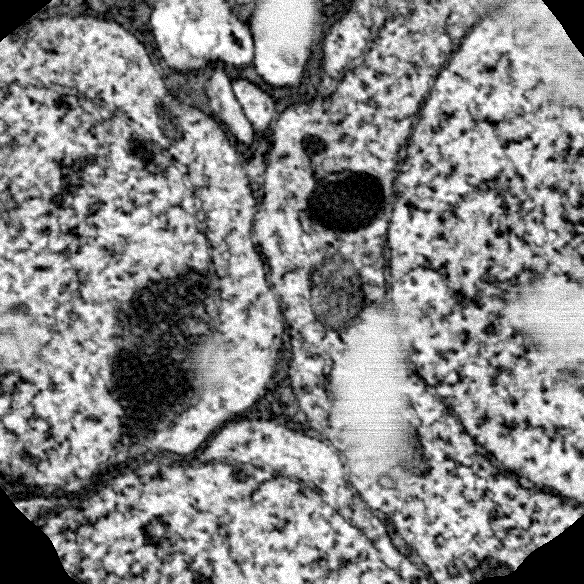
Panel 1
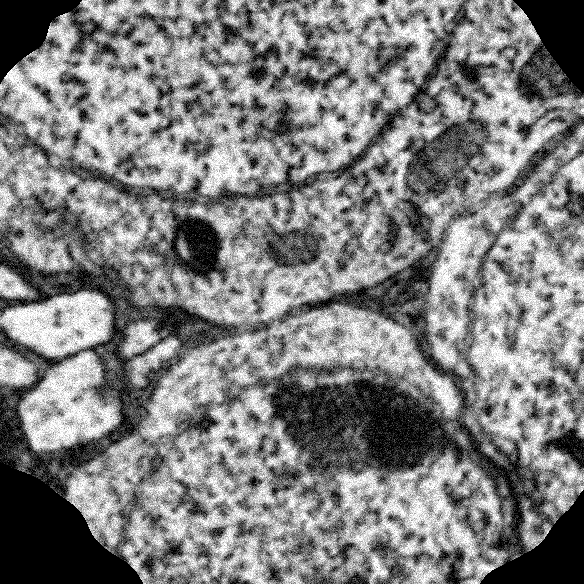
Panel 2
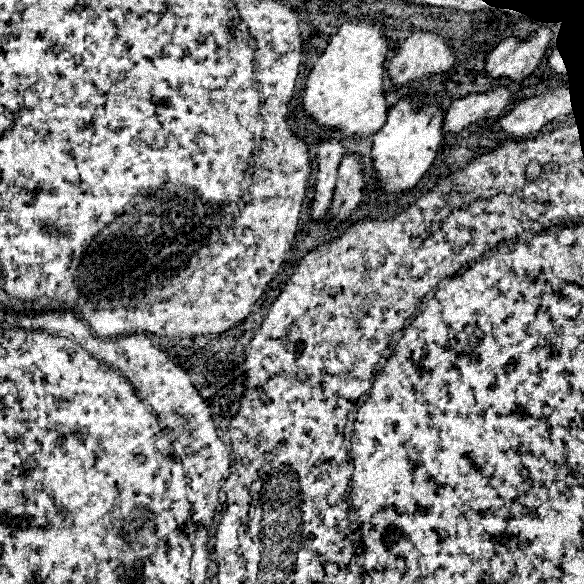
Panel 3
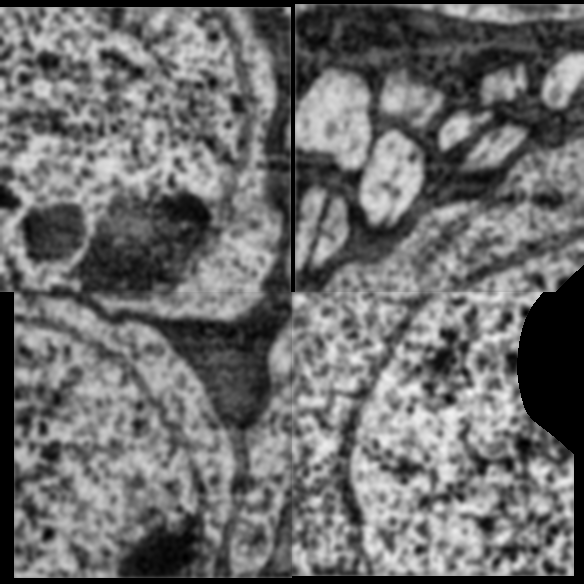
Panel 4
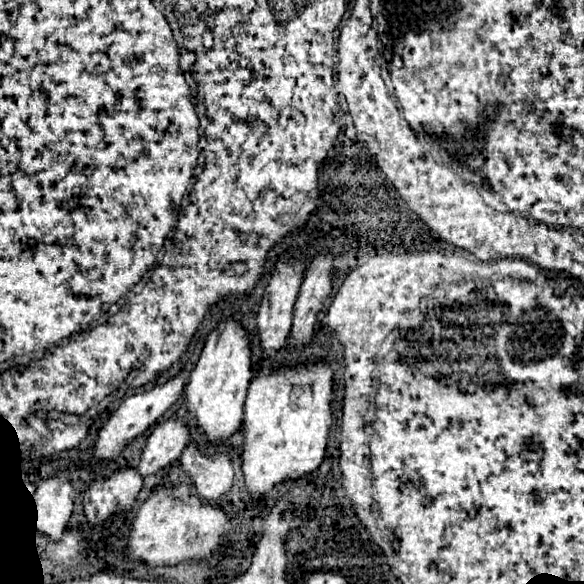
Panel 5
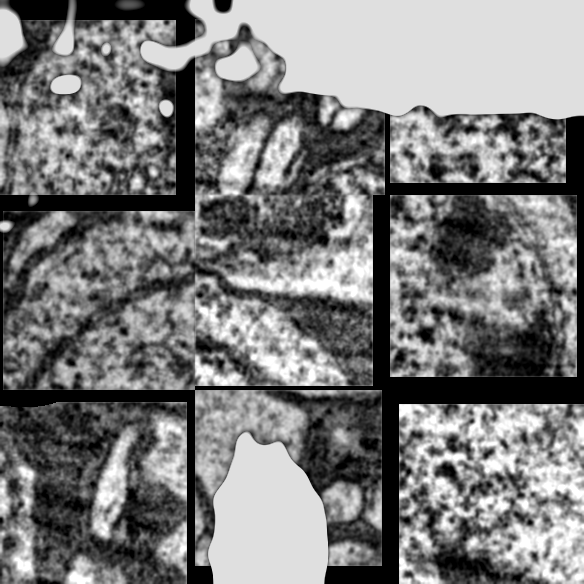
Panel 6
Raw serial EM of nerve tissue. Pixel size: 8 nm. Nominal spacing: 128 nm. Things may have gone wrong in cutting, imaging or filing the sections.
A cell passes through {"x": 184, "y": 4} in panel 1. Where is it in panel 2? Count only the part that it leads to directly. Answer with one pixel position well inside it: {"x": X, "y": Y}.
{"x": 70, "y": 402}

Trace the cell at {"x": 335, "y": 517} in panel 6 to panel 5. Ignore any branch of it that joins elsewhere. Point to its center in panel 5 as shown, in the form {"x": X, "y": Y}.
{"x": 54, "y": 502}

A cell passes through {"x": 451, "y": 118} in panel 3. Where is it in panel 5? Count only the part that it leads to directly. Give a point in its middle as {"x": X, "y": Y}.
{"x": 164, "y": 445}

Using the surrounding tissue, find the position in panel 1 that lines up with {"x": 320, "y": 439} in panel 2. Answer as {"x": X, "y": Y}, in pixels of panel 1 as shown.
{"x": 143, "y": 305}

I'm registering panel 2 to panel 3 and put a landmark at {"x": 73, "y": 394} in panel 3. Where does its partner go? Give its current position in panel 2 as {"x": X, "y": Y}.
{"x": 518, "y": 378}

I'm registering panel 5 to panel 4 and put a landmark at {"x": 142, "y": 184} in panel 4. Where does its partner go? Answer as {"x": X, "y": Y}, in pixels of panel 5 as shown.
{"x": 451, "y": 391}

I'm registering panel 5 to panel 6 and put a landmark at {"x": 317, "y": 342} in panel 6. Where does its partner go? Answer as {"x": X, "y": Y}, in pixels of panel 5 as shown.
{"x": 439, "y": 224}

